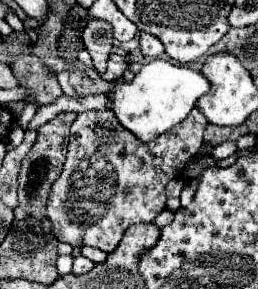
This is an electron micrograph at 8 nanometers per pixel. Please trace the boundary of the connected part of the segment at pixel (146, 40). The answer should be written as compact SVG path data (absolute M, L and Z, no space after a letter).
M145 32L139 34L139 50L145 58L159 58L165 52L161 40L151 34L145 34Z

